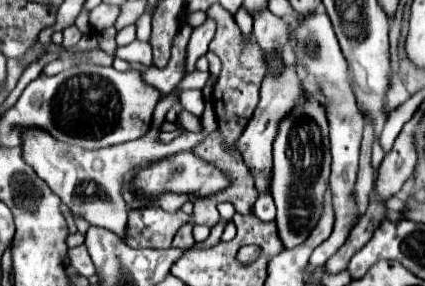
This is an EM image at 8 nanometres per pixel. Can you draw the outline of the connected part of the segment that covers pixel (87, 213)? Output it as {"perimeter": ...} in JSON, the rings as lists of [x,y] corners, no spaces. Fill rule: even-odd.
{"perimeter":[[[165,94],[159,100],[159,104],[153,112],[155,116],[153,116],[151,130],[143,138],[133,140],[133,142],[125,142],[119,146],[103,148],[103,150],[83,150],[83,148],[65,146],[63,142],[55,142],[55,138],[51,138],[51,134],[47,134],[47,130],[43,130],[43,128],[23,128],[23,142],[21,142],[23,160],[27,164],[31,164],[35,168],[37,176],[47,182],[47,186],[61,198],[63,204],[67,204],[71,208],[75,218],[81,216],[89,224],[109,228],[117,236],[123,238],[125,226],[127,226],[129,206],[125,204],[125,200],[121,196],[121,186],[123,186],[125,178],[131,174],[131,170],[135,166],[147,164],[151,160],[167,158],[171,154],[183,152],[183,150],[193,150],[193,146],[199,140],[203,140],[209,132],[213,132],[217,128],[217,118],[213,106],[205,106],[205,111],[201,117],[202,131],[199,134],[187,132],[187,134],[175,138],[171,144],[157,142],[163,116],[171,108],[171,102],[177,102],[175,94]]]}

